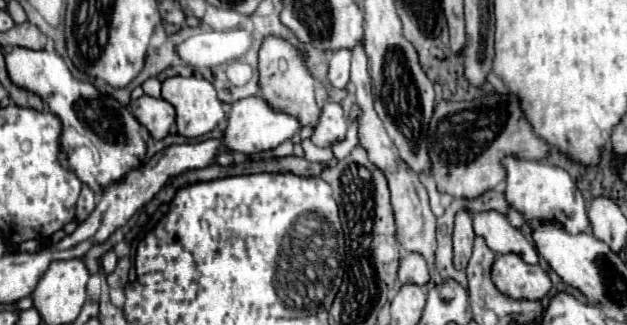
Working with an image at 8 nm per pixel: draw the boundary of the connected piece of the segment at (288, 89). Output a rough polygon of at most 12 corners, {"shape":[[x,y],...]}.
{"shape":[[268,36],[258,58],[260,98],[316,126],[302,52]]}

